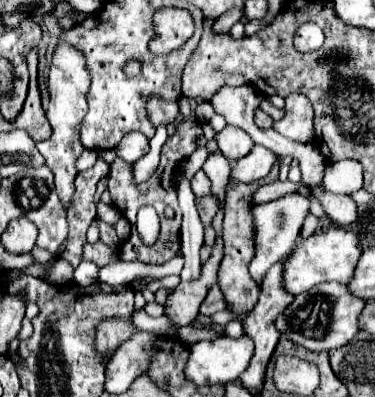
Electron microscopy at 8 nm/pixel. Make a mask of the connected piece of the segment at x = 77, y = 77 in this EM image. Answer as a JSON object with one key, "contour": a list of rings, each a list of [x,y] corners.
{"contour":[[[60,40],[54,54],[52,54],[52,64],[48,70],[48,90],[50,90],[50,102],[48,102],[48,120],[52,124],[52,136],[44,142],[38,142],[36,148],[46,160],[46,166],[54,172],[56,180],[56,192],[64,208],[72,204],[72,194],[74,194],[74,178],[78,174],[76,170],[76,160],[84,152],[84,146],[80,142],[80,122],[84,114],[88,112],[86,106],[86,92],[88,92],[88,68],[84,62],[84,54],[76,50],[74,46],[68,46],[68,42]]]}

